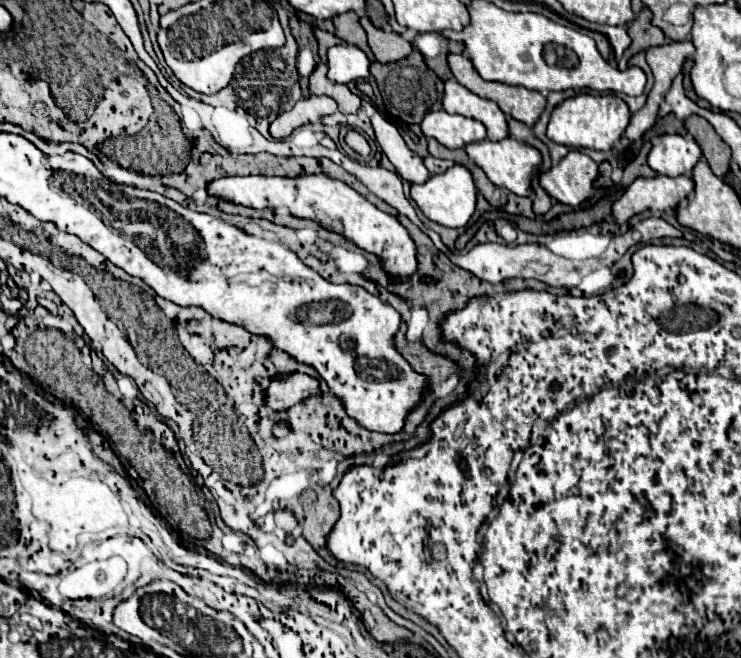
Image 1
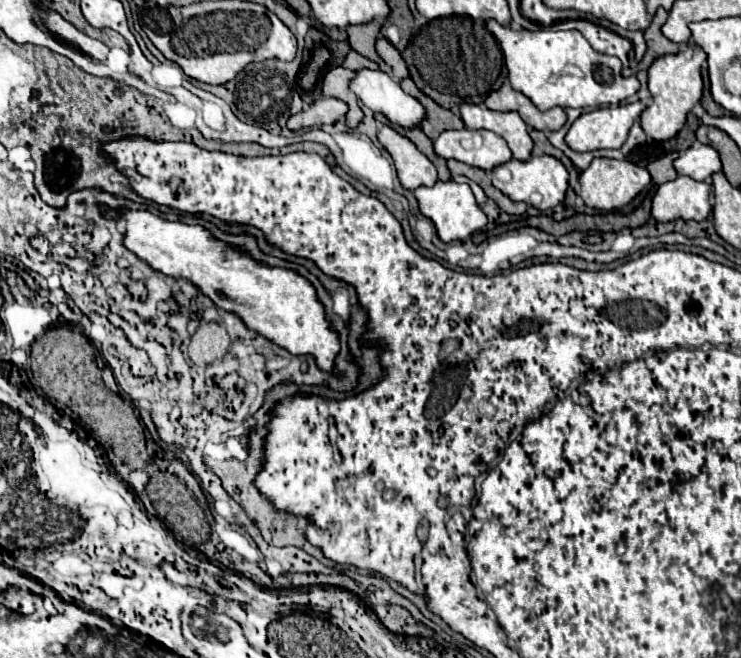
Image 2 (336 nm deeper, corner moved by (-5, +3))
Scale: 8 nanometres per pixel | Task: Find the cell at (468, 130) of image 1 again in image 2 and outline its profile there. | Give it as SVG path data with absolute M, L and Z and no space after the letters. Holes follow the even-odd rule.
M446 131L434 143L436 155L444 159L456 159L466 165L492 171L498 165L504 165L512 159L508 143L490 131Z

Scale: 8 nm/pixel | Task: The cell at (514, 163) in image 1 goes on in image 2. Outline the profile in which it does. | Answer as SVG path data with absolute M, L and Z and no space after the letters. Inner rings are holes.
M534 155L526 163L522 163L518 159L512 159L506 165L500 165L498 169L492 169L488 175L492 179L492 185L496 189L500 189L504 195L508 195L512 201L524 201L526 205L532 205L532 207L542 209L542 211L562 203L564 195L566 195L566 189L568 189L566 167L550 155L542 155L542 157Z

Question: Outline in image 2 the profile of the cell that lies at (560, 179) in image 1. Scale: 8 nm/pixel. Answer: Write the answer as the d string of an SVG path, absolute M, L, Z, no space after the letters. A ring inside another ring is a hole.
M598 157L592 161L592 165L580 175L580 195L586 201L588 207L614 211L624 205L628 205L638 193L642 193L652 183L650 173L644 167L638 167L630 161L616 161Z

